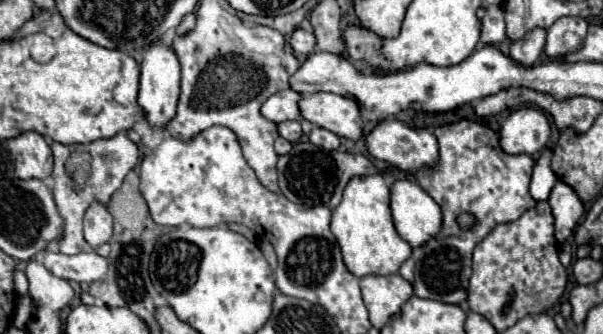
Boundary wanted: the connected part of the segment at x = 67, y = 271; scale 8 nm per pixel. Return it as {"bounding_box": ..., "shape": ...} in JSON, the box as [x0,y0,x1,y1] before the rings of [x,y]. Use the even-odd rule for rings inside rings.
{"bounding_box":[43,252,107,282],"shape":[[[47,252],[43,258],[43,266],[55,274],[57,278],[69,282],[97,282],[107,274],[107,260],[101,258],[97,252],[81,252],[75,256],[65,256],[61,252]]]}

